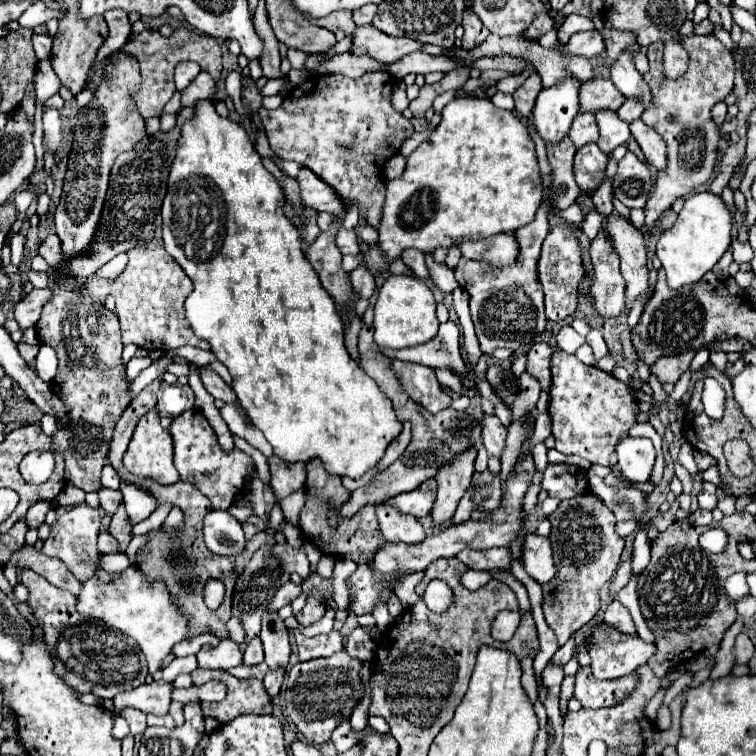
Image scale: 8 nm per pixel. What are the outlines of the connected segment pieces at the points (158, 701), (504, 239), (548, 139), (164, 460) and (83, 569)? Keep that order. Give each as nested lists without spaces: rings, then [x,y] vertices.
[[[164,681],[144,683],[138,689],[132,689],[130,693],[118,693],[112,699],[114,701],[114,715],[118,717],[122,713],[122,709],[126,709],[126,705],[140,709],[144,713],[166,715],[168,705],[170,705],[170,693],[172,693],[172,687]]]
[[[498,233],[482,241],[466,241],[458,247],[466,259],[486,261],[492,267],[512,265],[520,255],[520,247],[514,233]]]
[[[566,79],[540,91],[532,111],[532,123],[544,143],[556,145],[568,135],[574,115],[578,113],[578,85],[580,81]]]
[[[156,411],[146,413],[138,421],[128,451],[124,453],[124,467],[132,475],[152,479],[160,485],[176,483],[180,479],[172,463],[170,431],[160,427]]]
[[[86,503],[66,511],[52,527],[50,537],[44,541],[42,553],[48,557],[58,557],[66,563],[66,567],[72,571],[72,575],[84,583],[92,577],[94,573],[94,557],[96,557],[96,537],[98,537],[98,529],[100,529],[100,511],[88,507]]]

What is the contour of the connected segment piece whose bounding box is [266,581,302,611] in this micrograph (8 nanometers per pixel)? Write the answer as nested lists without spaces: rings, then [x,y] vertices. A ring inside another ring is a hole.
[[[286,581],[278,591],[276,591],[276,595],[272,597],[272,601],[268,603],[268,611],[278,611],[278,609],[282,609],[284,605],[290,605],[298,595],[302,593],[302,587],[300,585],[294,585],[292,581]]]

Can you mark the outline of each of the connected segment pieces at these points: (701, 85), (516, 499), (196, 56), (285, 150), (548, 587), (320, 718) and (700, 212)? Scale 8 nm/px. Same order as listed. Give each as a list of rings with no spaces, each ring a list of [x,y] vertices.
[[[692,33],[690,37],[684,37],[682,43],[690,55],[690,65],[680,81],[670,81],[660,73],[664,49],[662,41],[648,47],[650,71],[642,75],[654,93],[654,105],[642,113],[642,121],[646,125],[652,125],[668,145],[668,167],[664,171],[658,171],[656,189],[644,207],[646,231],[652,231],[656,221],[678,197],[694,193],[710,179],[716,163],[716,147],[720,141],[720,129],[712,123],[710,109],[726,95],[730,95],[734,87],[734,57],[714,33],[706,37]]]
[[[528,453],[526,461],[518,461],[516,463],[516,471],[518,475],[514,479],[508,479],[506,489],[502,493],[502,505],[492,513],[492,517],[488,521],[466,521],[464,525],[450,525],[448,529],[426,537],[422,543],[416,545],[406,545],[406,543],[390,543],[384,545],[384,549],[380,549],[372,563],[378,575],[396,575],[396,573],[412,573],[412,571],[422,571],[426,569],[432,561],[436,559],[450,559],[456,557],[464,547],[474,547],[474,549],[490,549],[490,547],[506,547],[510,545],[510,541],[516,537],[518,529],[520,529],[520,521],[522,521],[522,499],[526,495],[526,489],[530,485],[532,473],[534,473],[534,463],[532,457]]]
[[[180,27],[172,33],[172,37],[162,37],[158,31],[152,29],[144,29],[142,33],[132,33],[128,43],[124,45],[124,51],[134,55],[140,61],[140,69],[142,69],[142,89],[136,95],[136,105],[142,113],[144,119],[148,117],[158,117],[162,113],[162,107],[170,101],[172,93],[176,91],[174,87],[174,67],[180,61],[196,61],[202,71],[208,71],[214,79],[220,77],[222,73],[222,51],[218,41],[214,41],[214,37],[206,37],[206,35],[198,35],[194,31],[188,31],[186,27]]]
[[[384,71],[366,73],[360,79],[350,79],[344,75],[316,77],[294,87],[294,91],[284,97],[284,103],[278,109],[274,111],[268,111],[264,107],[258,109],[272,151],[280,159],[296,161],[302,167],[308,167],[314,173],[318,173],[318,177],[322,177],[332,189],[336,189],[336,193],[346,203],[356,199],[360,205],[360,213],[366,215],[370,227],[378,225],[378,217],[384,201],[384,161],[394,153],[398,153],[402,141],[414,133],[412,123],[406,117],[402,117],[398,111],[394,111],[390,103],[392,87],[394,87],[394,79],[390,77],[390,73]]]
[[[590,493],[582,497],[570,497],[560,501],[558,509],[548,515],[552,523],[550,543],[558,577],[542,585],[544,591],[544,617],[548,627],[558,635],[558,645],[564,645],[572,633],[592,621],[602,605],[602,589],[614,577],[620,555],[624,551],[624,539],[616,533],[616,517],[604,505],[604,501]]]
[[[346,651],[326,657],[326,659],[310,659],[304,663],[296,663],[286,679],[284,699],[288,719],[298,727],[298,731],[312,745],[322,745],[330,741],[332,731],[350,719],[354,705],[358,703],[358,695],[362,691],[360,669],[362,661],[352,659]]]
[[[708,191],[694,193],[686,199],[676,223],[660,233],[656,245],[656,255],[668,275],[670,289],[680,289],[682,285],[700,281],[702,275],[718,263],[730,245],[730,217],[732,215],[726,209],[722,197],[714,197]]]

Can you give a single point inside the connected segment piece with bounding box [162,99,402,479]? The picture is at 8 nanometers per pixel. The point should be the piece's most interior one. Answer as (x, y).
(257, 301)

